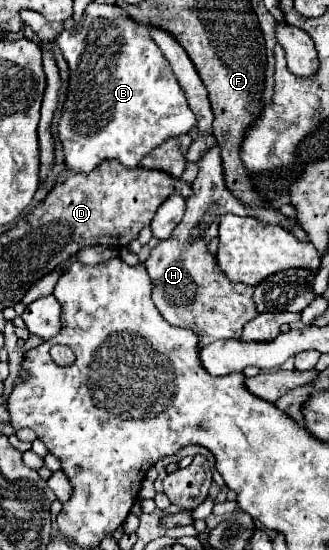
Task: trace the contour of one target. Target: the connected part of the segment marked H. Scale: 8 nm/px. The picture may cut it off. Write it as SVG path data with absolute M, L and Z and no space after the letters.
M212 144L198 160L198 176L192 182L194 194L186 200L186 214L174 228L168 240L152 248L146 268L152 278L152 300L160 314L174 326L188 328L200 336L200 344L212 344L220 338L240 338L242 326L252 320L256 304L252 300L252 286L230 282L216 264L216 258L206 252L206 242L218 236L218 224L224 214L236 210L240 216L254 216L261 222L277 224L290 230L291 221L279 210L244 208L236 196L224 186L222 158L218 144Z

